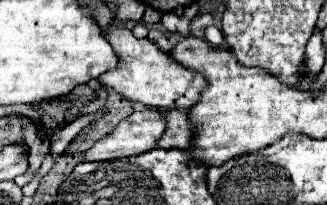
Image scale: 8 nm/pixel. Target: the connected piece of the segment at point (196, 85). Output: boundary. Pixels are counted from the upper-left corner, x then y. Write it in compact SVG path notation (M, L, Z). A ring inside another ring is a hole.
M113 22L103 30L103 36L107 42L113 46L119 64L117 68L105 72L99 76L99 82L105 88L113 88L117 94L131 102L141 102L151 108L177 108L177 110L187 110L195 100L199 100L199 92L205 88L203 76L183 68L181 64L175 64L169 54L161 52L153 42L147 38L135 38L131 30L127 30L123 24Z

